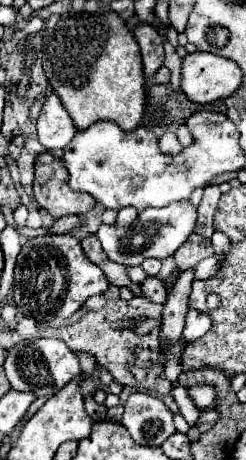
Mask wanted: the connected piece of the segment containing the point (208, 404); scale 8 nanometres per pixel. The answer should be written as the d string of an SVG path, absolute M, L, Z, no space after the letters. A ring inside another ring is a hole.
M198 383L194 387L188 387L188 397L194 401L198 411L212 411L218 405L218 391L214 385Z

